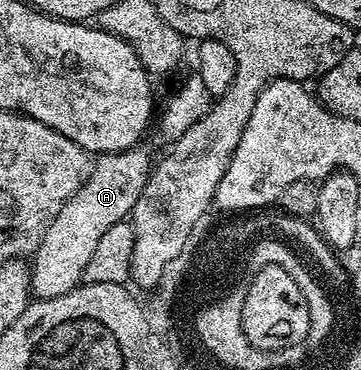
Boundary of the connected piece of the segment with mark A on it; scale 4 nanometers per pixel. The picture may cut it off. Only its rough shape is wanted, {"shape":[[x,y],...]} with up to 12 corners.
{"shape":[[142,147],[99,155],[29,265],[37,299],[83,283],[100,237],[133,213]]}

